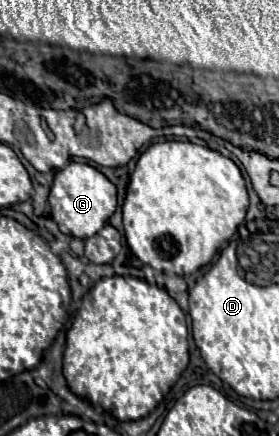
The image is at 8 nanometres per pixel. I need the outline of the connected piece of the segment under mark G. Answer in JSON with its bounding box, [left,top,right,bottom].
[48,160,118,240]

